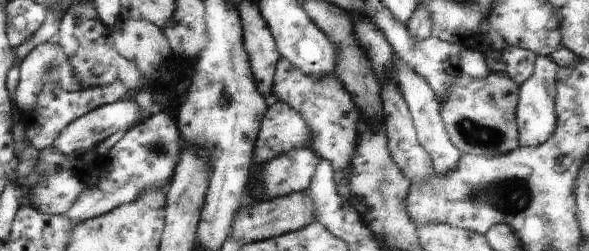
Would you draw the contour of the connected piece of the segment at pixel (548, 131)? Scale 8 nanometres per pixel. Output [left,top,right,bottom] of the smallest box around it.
[516,56,558,147]

